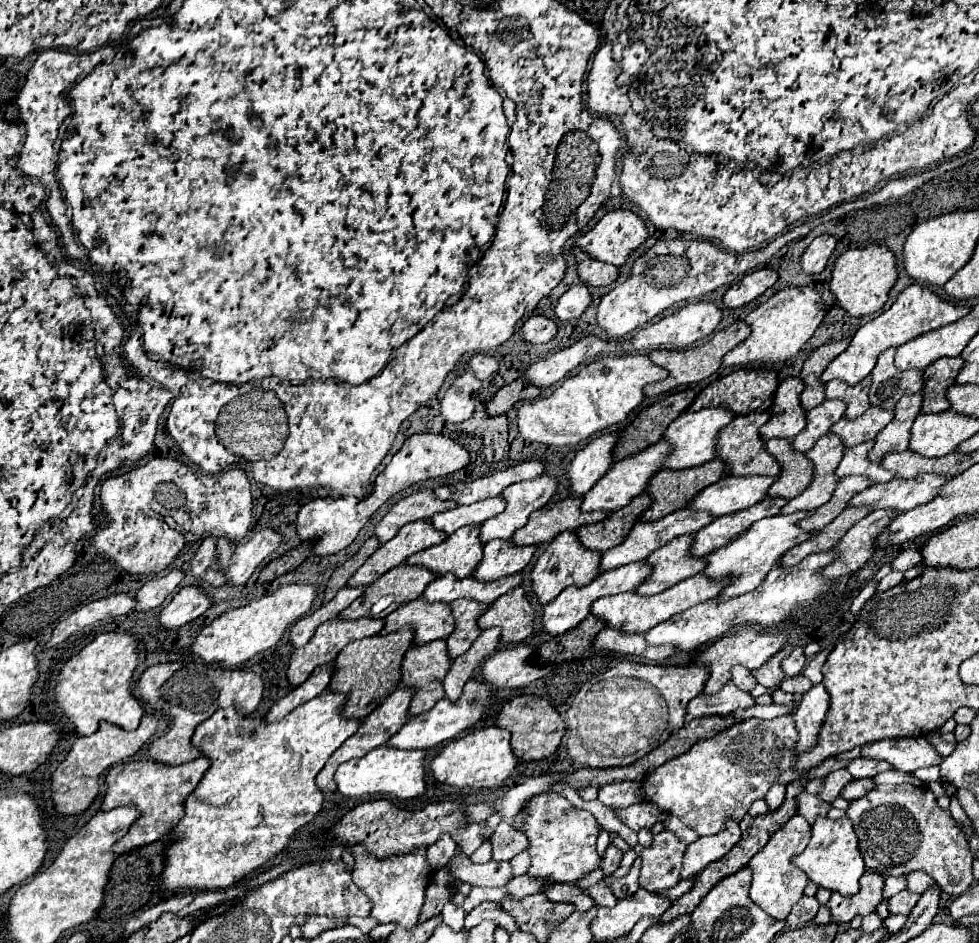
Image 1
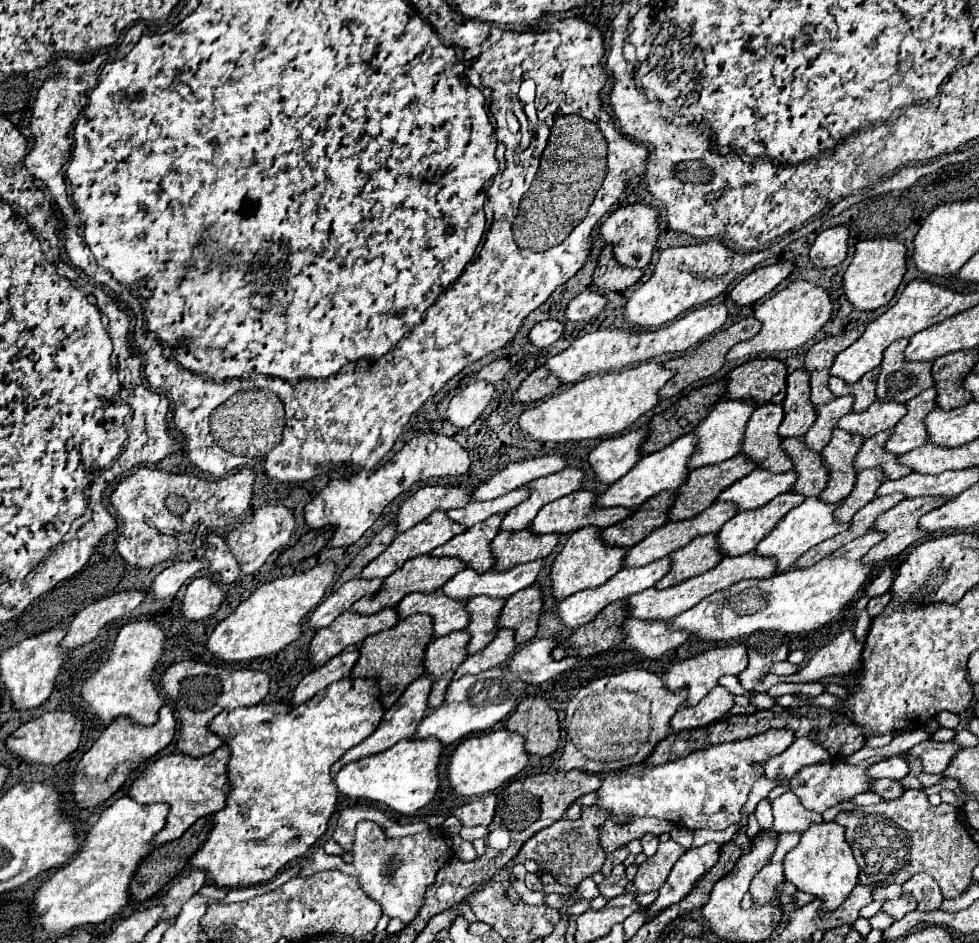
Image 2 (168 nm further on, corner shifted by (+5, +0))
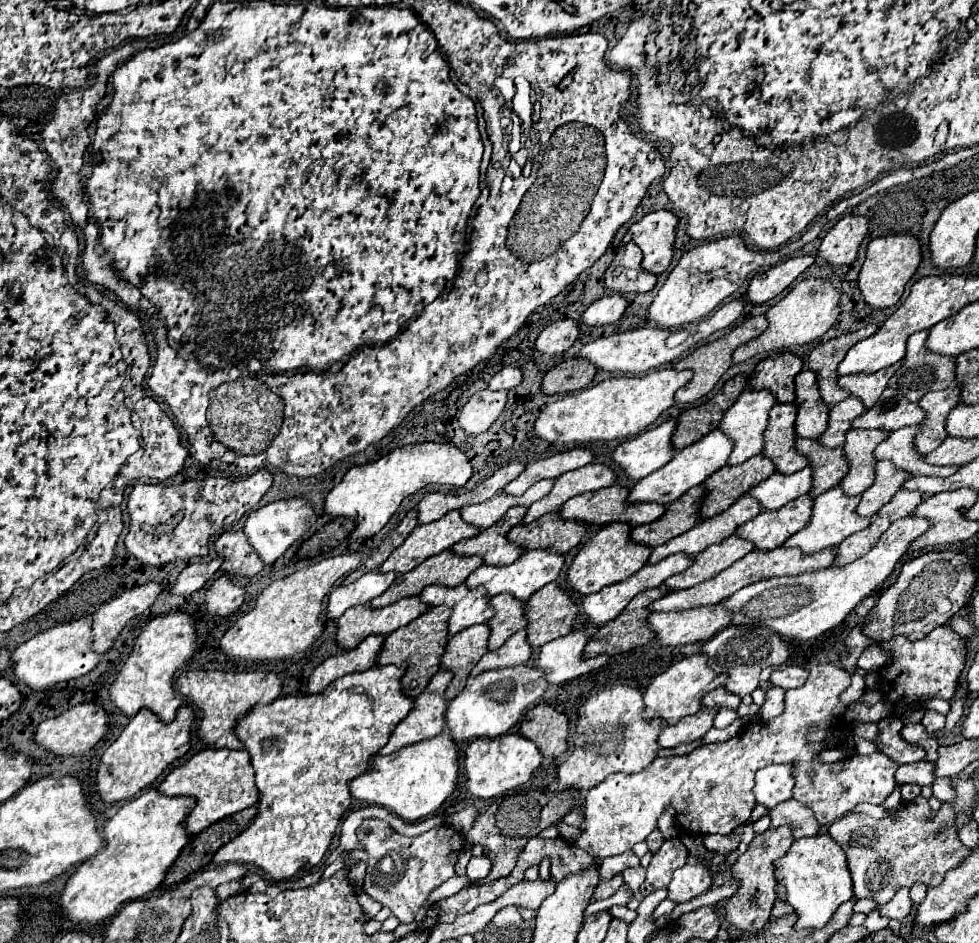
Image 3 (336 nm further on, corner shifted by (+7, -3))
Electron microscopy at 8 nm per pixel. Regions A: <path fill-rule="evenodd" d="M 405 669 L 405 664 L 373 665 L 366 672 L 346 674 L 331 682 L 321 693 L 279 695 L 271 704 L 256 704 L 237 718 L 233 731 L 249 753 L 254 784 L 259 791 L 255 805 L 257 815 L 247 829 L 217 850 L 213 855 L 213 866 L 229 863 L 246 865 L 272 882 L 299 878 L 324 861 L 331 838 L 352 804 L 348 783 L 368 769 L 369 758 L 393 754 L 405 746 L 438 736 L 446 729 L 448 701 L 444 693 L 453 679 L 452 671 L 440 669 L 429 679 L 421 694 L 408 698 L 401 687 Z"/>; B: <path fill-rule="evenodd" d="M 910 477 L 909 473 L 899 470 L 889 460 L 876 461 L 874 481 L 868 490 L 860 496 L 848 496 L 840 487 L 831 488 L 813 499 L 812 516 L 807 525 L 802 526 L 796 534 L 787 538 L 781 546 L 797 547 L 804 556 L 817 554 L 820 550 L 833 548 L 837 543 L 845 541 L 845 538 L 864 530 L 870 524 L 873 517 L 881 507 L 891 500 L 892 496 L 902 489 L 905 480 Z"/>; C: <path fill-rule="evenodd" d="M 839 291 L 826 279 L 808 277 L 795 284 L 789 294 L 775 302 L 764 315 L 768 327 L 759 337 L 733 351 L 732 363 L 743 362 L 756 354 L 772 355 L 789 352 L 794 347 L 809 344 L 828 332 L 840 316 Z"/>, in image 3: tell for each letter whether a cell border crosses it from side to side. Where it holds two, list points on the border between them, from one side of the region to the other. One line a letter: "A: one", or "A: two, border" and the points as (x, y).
A: two, border (412, 698), (410, 710), (394, 726), (388, 739), (376, 754)
B: two, border (860, 495), (855, 511), (860, 516), (869, 518)
C: one

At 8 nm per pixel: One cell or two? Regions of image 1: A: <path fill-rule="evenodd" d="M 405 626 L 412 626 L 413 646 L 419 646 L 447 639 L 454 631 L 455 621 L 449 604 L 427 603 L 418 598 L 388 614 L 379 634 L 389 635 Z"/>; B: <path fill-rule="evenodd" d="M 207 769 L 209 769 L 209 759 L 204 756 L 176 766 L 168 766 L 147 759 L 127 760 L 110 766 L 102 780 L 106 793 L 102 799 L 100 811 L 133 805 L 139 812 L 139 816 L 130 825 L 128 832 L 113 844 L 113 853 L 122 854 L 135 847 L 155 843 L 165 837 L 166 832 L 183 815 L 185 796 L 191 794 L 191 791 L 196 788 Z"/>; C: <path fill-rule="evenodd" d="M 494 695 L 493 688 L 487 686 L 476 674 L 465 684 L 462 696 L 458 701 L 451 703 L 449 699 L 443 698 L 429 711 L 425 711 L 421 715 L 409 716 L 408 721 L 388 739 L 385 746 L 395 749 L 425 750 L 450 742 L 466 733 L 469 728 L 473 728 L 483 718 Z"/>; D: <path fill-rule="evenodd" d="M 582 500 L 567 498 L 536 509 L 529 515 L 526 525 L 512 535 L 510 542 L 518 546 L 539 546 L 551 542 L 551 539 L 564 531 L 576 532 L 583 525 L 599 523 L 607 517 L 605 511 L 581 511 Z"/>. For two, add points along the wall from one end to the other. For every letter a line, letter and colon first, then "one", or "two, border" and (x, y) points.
A: one
B: one
C: one
D: one

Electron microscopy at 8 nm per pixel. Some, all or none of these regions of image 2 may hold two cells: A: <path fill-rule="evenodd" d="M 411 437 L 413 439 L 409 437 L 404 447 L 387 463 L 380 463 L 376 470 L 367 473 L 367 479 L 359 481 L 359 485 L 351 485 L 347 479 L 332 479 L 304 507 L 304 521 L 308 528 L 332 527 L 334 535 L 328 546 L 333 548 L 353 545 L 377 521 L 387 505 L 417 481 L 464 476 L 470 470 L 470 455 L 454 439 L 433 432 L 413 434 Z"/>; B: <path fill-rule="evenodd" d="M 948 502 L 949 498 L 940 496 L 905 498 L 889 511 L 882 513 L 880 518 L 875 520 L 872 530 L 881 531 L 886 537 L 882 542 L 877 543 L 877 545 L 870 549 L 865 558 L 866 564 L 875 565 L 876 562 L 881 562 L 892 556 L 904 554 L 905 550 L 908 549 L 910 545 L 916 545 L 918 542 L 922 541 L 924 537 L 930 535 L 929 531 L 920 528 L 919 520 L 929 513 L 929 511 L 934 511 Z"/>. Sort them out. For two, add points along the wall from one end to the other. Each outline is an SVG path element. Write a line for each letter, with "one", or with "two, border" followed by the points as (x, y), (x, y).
A: one
B: one

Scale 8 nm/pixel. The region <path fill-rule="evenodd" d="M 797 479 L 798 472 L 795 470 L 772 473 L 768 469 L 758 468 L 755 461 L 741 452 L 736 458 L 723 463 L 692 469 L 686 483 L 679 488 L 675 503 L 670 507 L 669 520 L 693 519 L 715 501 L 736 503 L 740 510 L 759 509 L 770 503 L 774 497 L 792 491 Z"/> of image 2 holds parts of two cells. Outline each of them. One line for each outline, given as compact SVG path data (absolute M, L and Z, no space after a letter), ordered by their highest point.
M741 452L736 458L728 459L728 461L723 461L723 463L692 469L686 483L679 488L675 503L670 507L669 520L683 521L693 519L701 512L707 510L715 501L718 501L719 494L722 494L733 483L739 482L739 479L743 479L743 477L749 475L757 468L757 463L750 457L747 457L747 454Z
M757 468L719 494L718 501L736 503L740 510L759 509L774 497L792 491L797 479L795 470L777 474Z

